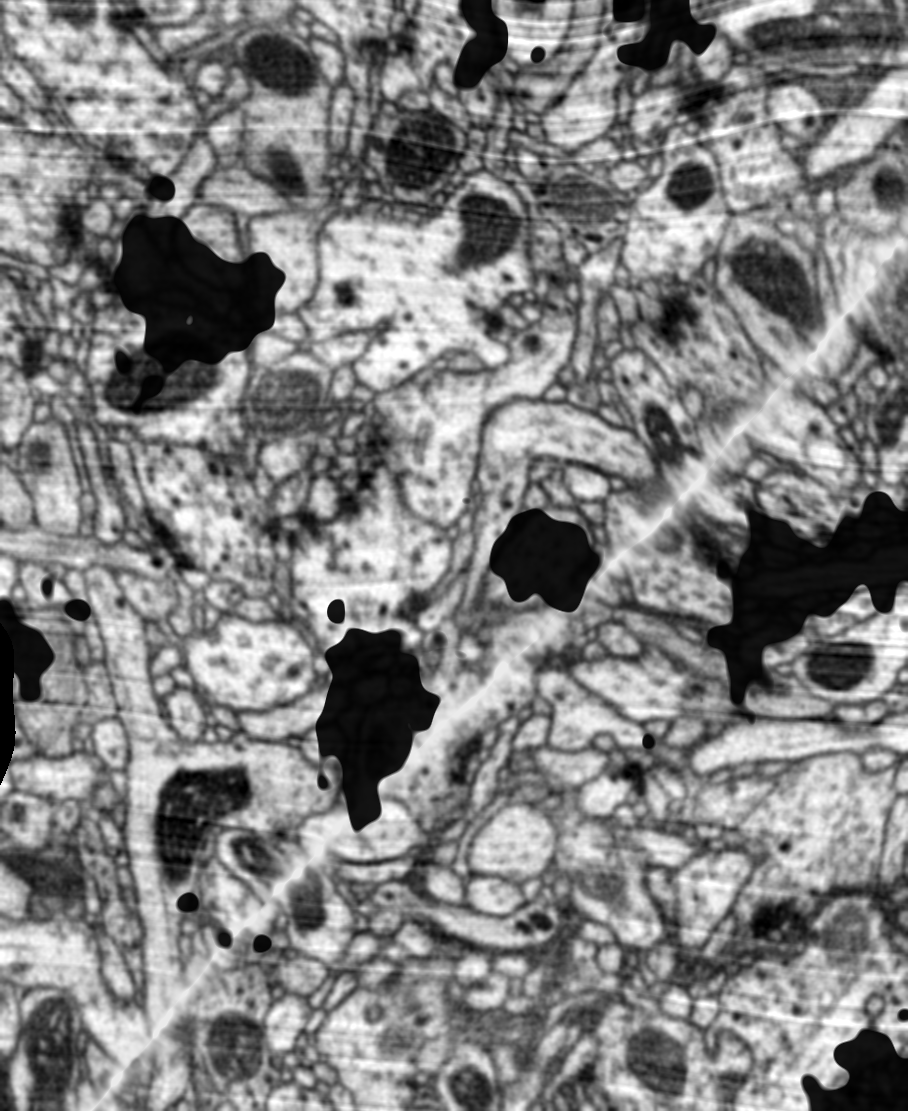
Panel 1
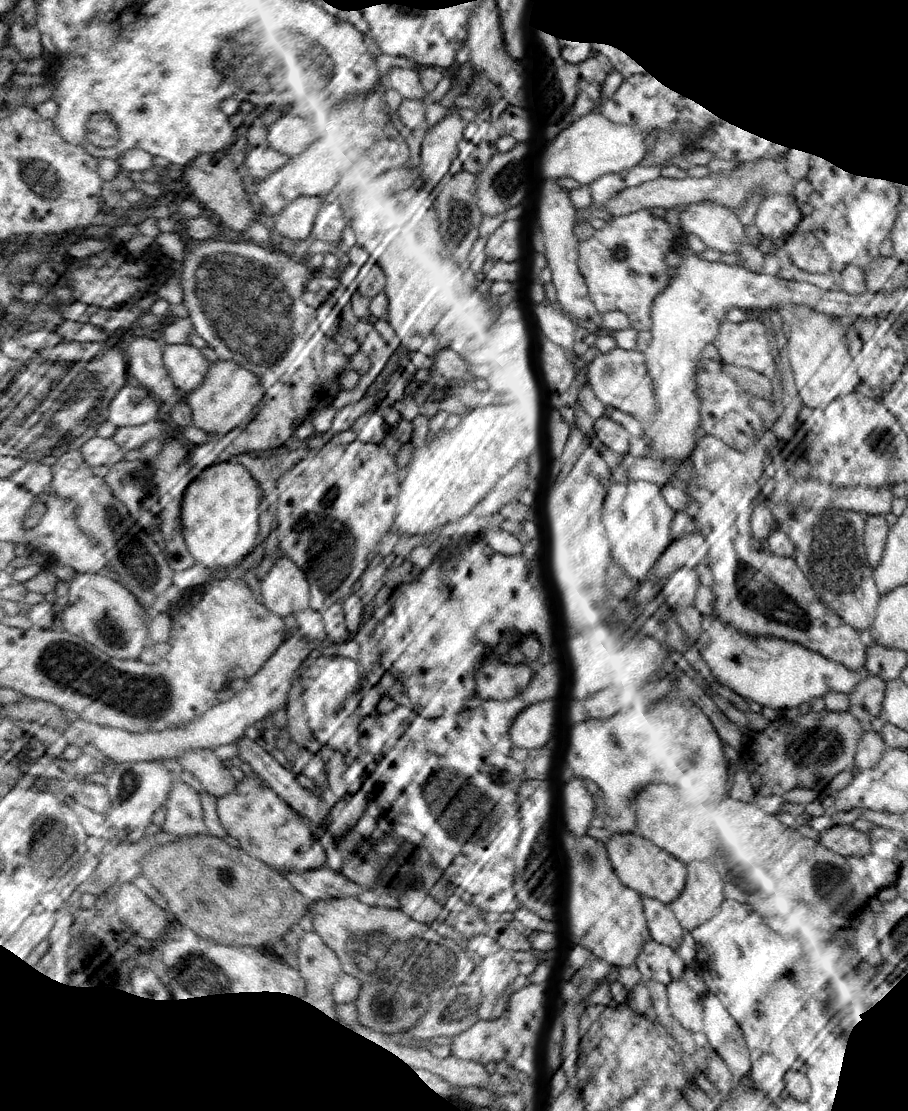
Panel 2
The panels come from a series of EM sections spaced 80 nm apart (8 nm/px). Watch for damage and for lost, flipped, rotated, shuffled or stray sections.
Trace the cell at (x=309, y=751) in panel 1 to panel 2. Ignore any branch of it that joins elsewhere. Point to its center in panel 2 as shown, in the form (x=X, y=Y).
(x=284, y=590)

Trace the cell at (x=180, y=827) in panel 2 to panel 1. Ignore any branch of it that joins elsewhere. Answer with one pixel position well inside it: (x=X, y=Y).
(x=109, y=741)

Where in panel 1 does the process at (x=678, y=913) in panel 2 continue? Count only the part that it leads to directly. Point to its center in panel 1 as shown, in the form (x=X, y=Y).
(x=231, y=187)

